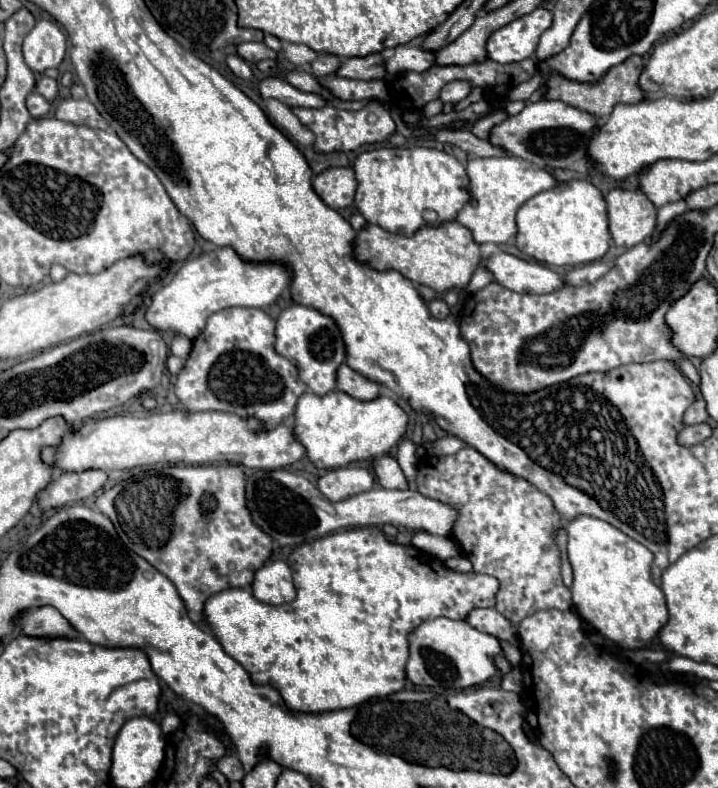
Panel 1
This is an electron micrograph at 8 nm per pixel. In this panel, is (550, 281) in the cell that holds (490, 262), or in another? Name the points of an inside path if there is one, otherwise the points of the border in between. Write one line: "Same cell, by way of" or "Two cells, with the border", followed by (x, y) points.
Same cell, by way of (491, 263), (531, 270)

